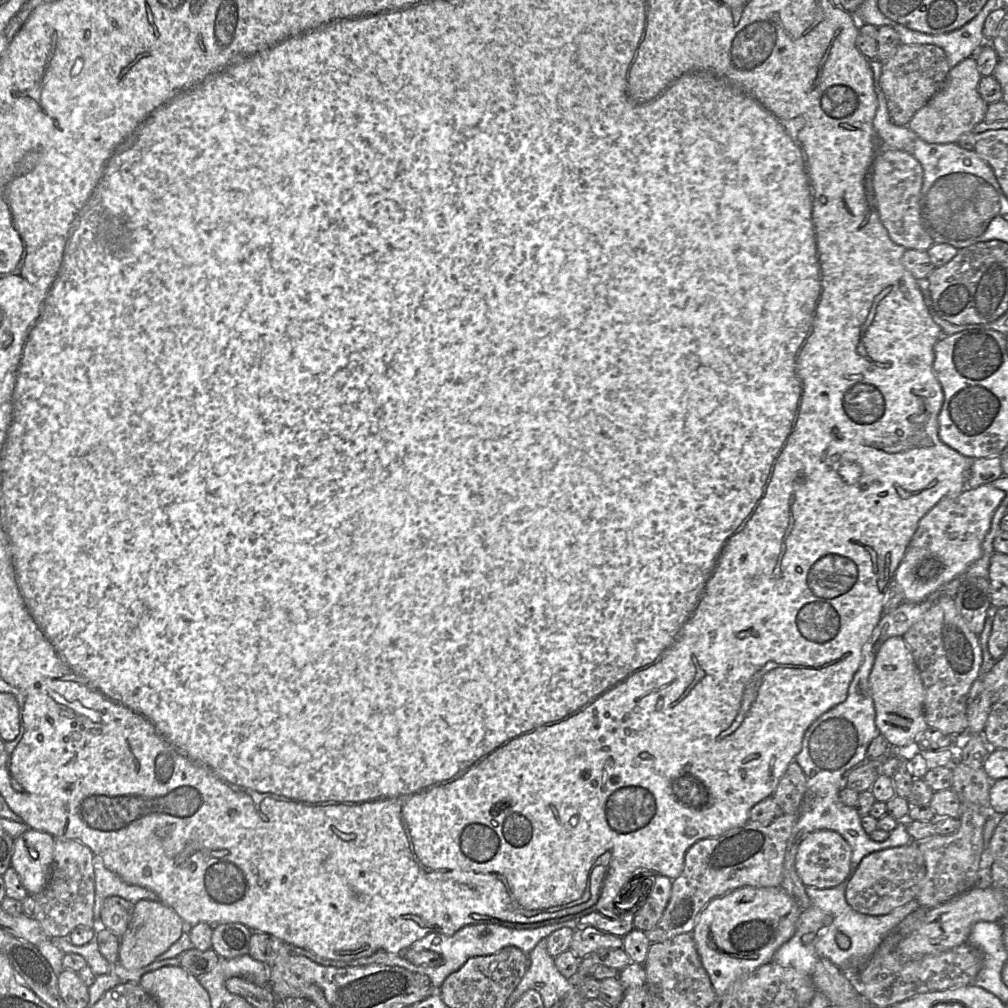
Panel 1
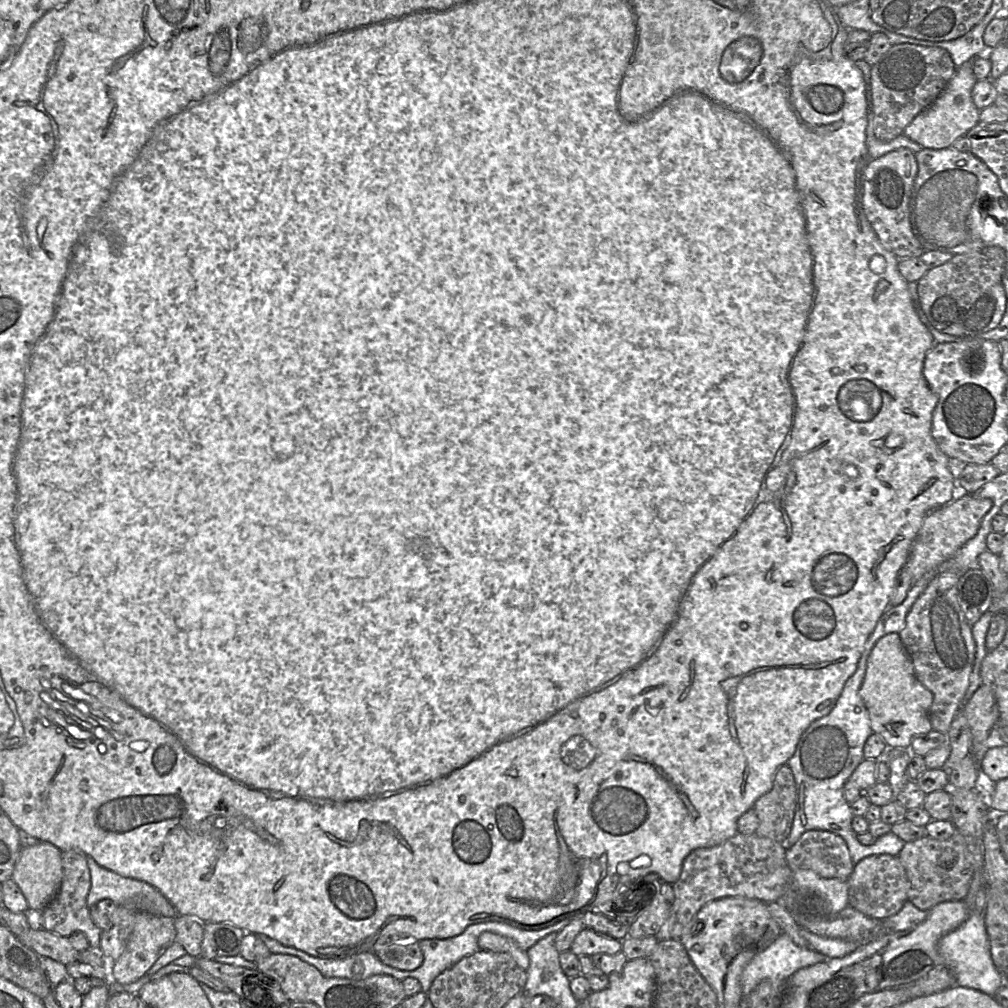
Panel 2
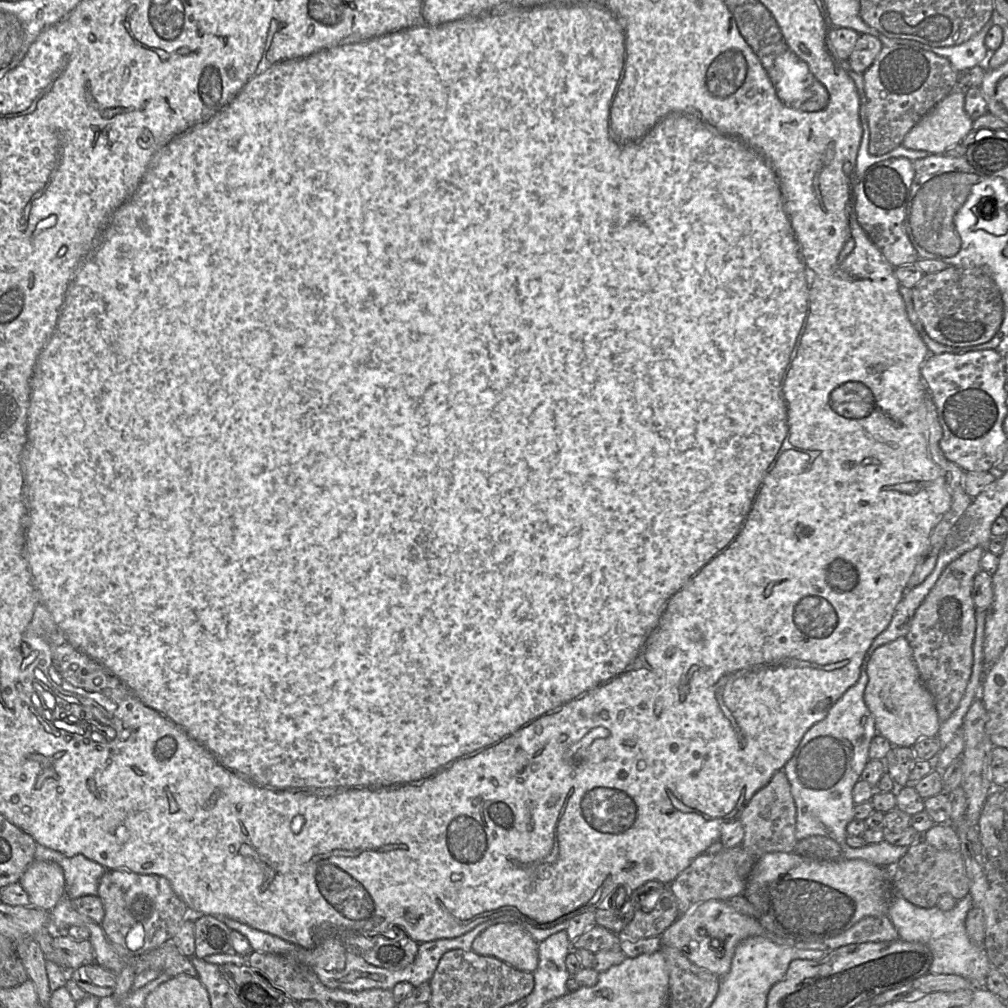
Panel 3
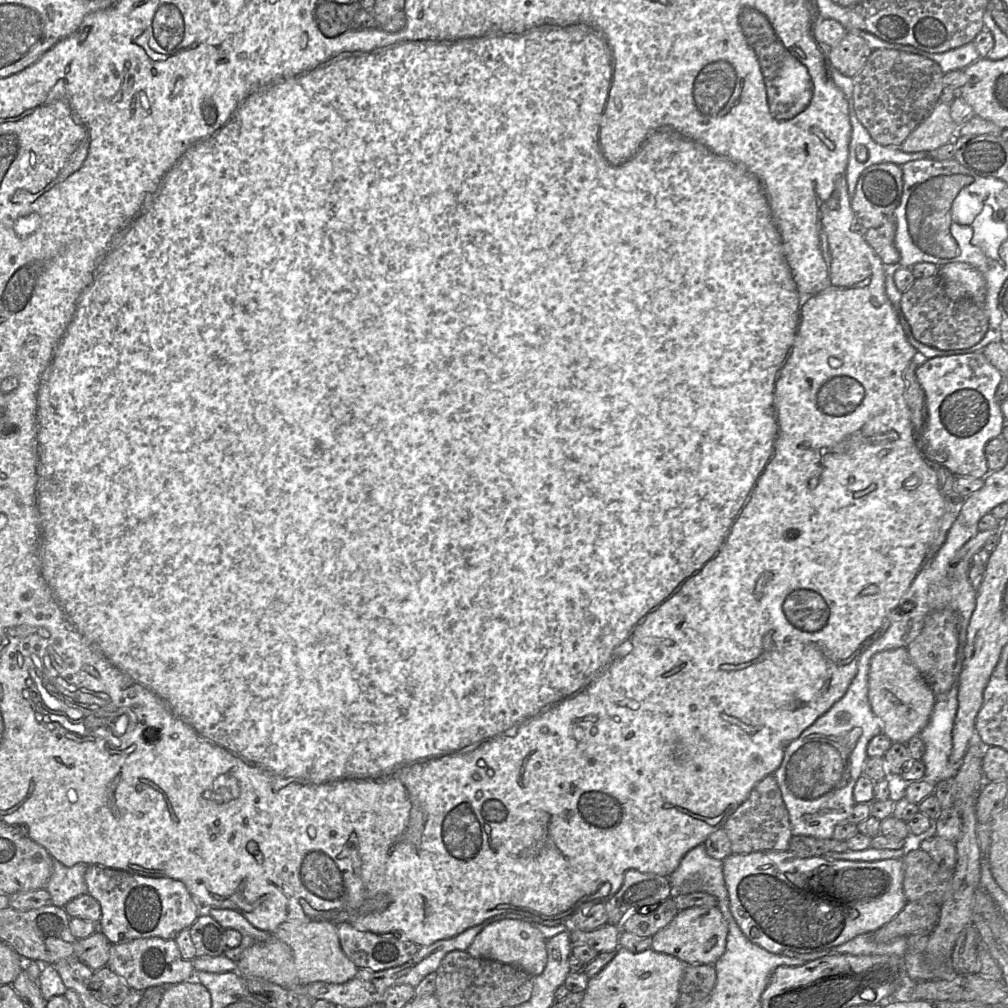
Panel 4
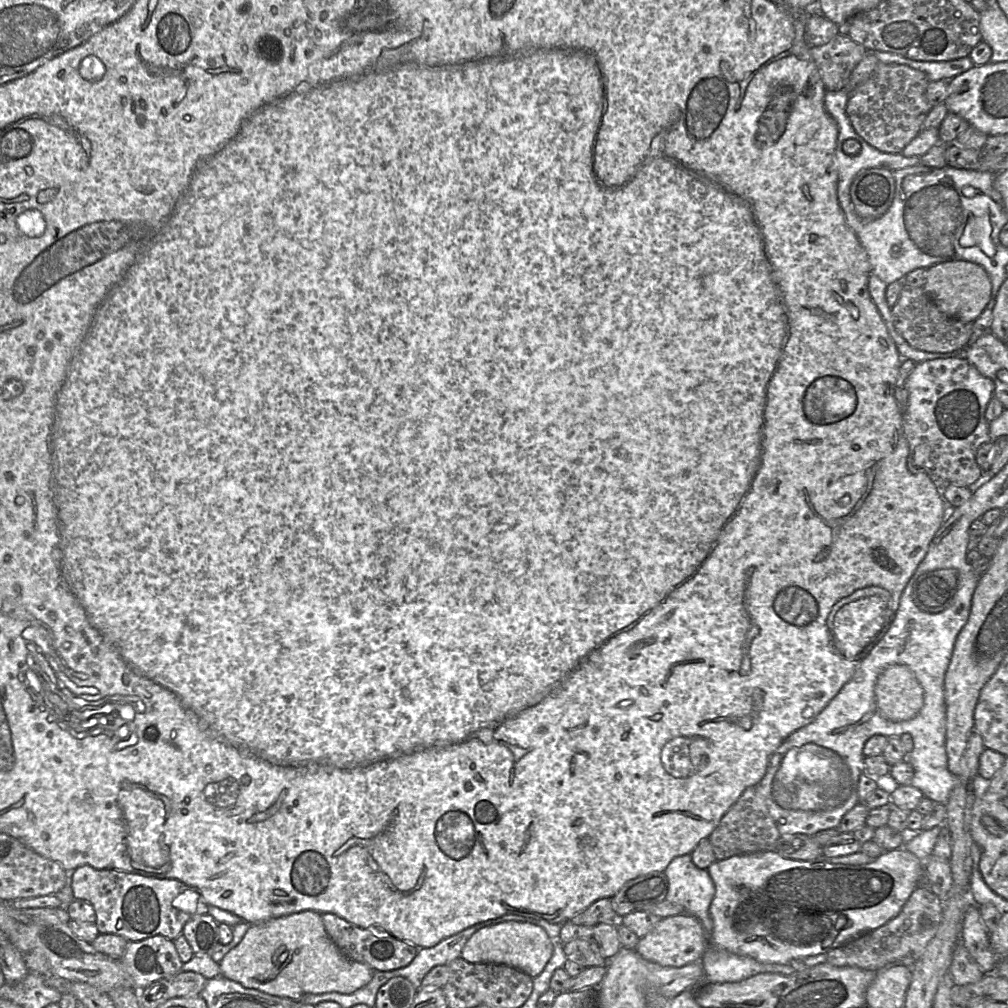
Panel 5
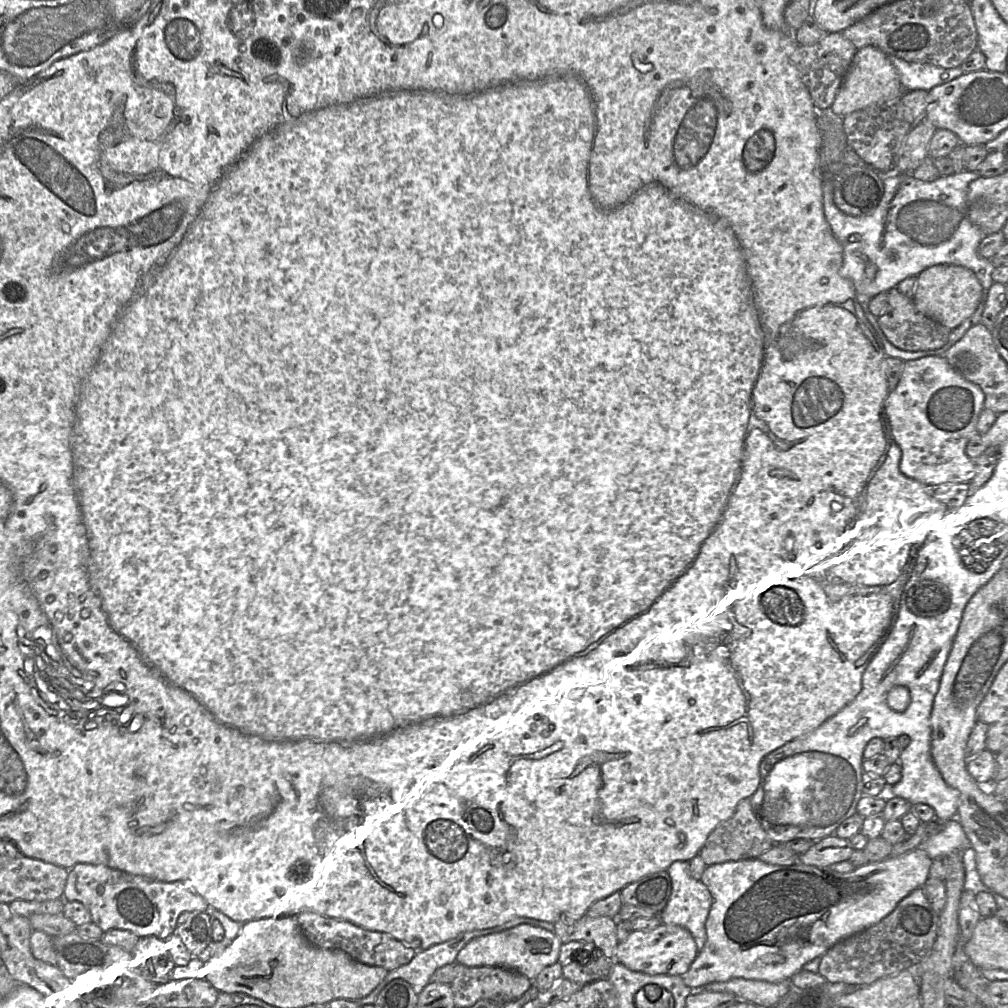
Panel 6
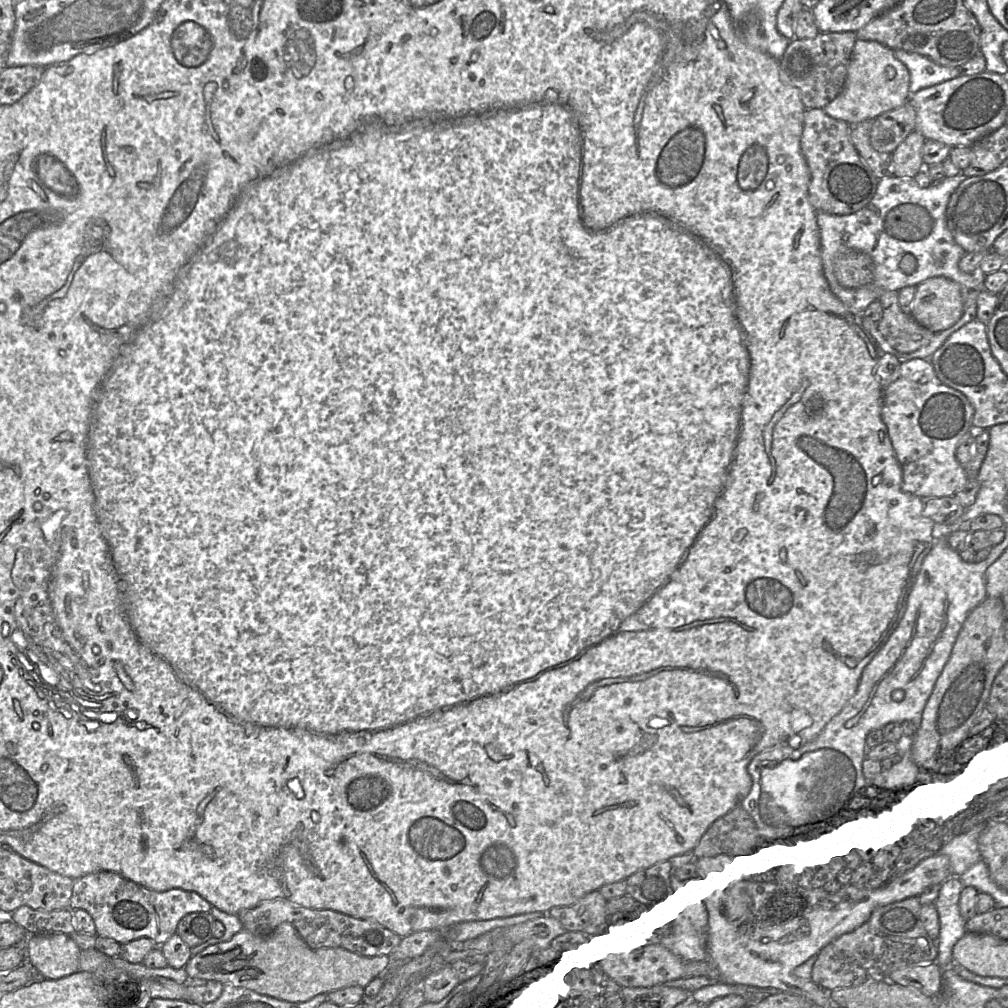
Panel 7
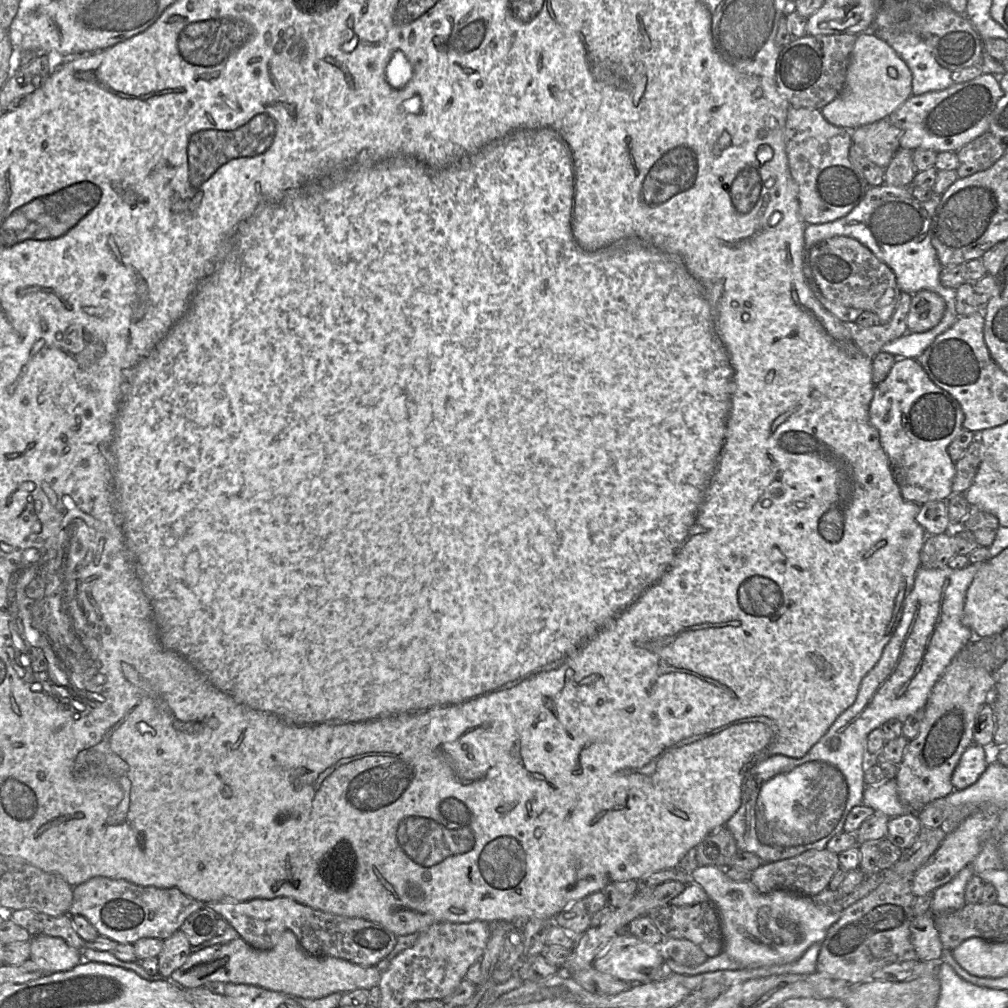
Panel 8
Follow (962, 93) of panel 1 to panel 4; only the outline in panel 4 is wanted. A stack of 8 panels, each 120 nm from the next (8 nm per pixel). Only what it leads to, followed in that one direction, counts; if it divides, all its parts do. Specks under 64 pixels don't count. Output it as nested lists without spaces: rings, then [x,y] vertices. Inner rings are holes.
[[[938,103],[932,113],[899,146],[905,153],[929,152],[953,142],[959,127],[950,115],[949,103]]]

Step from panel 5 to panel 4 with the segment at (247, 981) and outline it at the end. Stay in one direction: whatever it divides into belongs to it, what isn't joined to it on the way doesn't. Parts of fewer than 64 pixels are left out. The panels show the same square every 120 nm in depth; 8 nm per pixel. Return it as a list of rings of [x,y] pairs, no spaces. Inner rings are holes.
[[[330,921],[283,923],[268,940],[246,948],[237,961],[237,972],[243,977],[259,977],[289,989],[313,982],[342,984],[358,970],[342,951],[337,925]]]

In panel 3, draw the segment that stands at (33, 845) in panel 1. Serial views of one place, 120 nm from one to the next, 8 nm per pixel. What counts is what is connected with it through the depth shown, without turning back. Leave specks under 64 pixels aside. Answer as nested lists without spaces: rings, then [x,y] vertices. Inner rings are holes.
[[[34,861],[18,882],[29,896],[31,905],[51,912],[65,896],[65,878],[61,866]]]

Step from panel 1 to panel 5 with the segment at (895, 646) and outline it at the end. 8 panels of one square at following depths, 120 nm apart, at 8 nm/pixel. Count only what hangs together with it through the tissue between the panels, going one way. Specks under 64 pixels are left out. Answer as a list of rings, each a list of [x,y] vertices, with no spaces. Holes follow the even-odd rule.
[[[890,665],[878,676],[875,697],[880,714],[891,721],[914,718],[924,705],[924,690],[906,665]]]

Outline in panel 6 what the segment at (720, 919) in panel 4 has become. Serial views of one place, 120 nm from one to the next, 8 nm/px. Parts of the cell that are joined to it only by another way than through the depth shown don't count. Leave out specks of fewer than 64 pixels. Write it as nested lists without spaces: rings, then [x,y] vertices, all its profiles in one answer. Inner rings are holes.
[[[662,922],[651,931],[635,931],[617,945],[615,961],[632,971],[648,975],[681,976],[686,973],[698,955],[695,940],[685,928]]]

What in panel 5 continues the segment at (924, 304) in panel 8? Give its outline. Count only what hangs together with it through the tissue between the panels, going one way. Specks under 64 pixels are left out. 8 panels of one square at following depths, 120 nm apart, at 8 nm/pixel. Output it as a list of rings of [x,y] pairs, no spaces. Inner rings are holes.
[[[948,261],[929,267],[923,288],[943,313],[966,323],[977,319],[991,297],[991,281],[985,269],[968,261]]]

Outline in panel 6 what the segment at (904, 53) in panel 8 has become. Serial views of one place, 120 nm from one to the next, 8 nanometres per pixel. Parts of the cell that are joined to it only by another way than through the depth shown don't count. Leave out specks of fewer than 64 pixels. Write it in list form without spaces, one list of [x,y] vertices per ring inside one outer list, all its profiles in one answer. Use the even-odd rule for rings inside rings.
[[[887,55],[896,68],[900,82],[906,91],[926,90],[949,82],[964,72],[961,67],[946,69],[928,63],[908,62],[894,55]]]

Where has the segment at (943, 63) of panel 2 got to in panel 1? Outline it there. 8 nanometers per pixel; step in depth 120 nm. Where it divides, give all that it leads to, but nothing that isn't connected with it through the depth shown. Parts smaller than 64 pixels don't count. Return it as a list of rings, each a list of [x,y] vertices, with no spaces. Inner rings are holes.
[[[900,44],[882,63],[880,74],[880,87],[892,123],[906,126],[914,114],[939,91],[950,69],[946,53],[942,48],[934,44]]]

